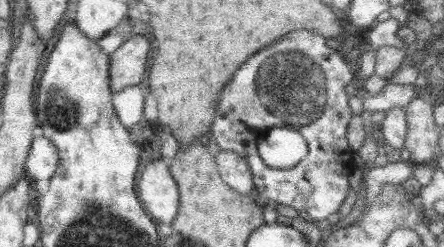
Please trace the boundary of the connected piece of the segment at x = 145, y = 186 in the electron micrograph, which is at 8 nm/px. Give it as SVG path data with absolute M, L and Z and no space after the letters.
M154 160L140 173L138 198L154 220L162 224L174 222L178 214L178 186L162 160Z

